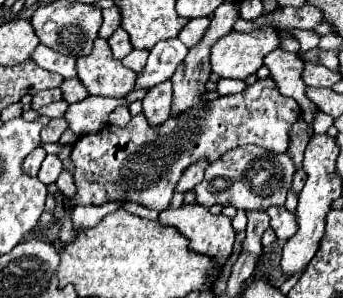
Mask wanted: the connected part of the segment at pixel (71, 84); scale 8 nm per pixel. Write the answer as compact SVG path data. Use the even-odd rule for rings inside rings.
M67 79L67 81L63 81L61 91L63 91L63 99L65 99L67 103L83 101L83 99L89 95L87 89L83 87L83 83L81 83L79 79Z

